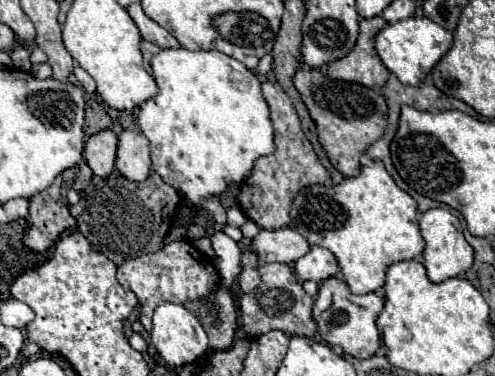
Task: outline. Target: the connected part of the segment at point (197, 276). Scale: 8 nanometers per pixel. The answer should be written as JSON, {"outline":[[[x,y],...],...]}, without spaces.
{"outline":[[[188,240],[170,242],[154,254],[144,254],[136,260],[128,260],[118,266],[118,282],[132,290],[142,304],[140,322],[150,332],[152,330],[152,314],[160,302],[184,304],[186,300],[202,300],[210,292],[218,288],[218,272],[212,266],[210,258],[200,254]]]}

